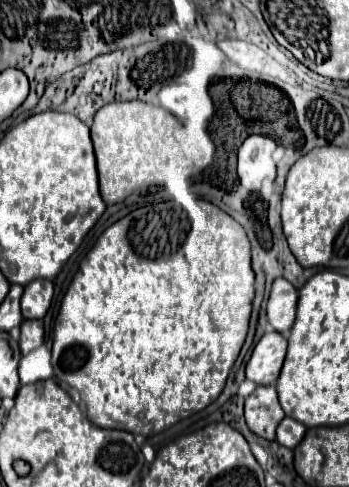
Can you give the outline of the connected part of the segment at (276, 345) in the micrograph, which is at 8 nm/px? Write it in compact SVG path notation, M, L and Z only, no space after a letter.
M266 331L264 337L254 347L254 353L246 365L246 379L256 385L272 385L278 381L288 341L278 331Z

